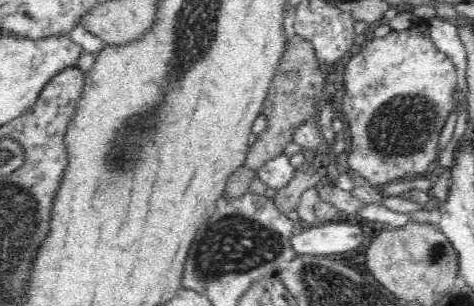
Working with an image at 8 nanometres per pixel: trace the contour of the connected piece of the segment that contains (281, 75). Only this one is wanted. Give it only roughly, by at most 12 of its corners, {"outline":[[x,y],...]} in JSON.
{"outline":[[289,39],[244,166],[259,172],[313,119],[325,77],[309,40]]}

